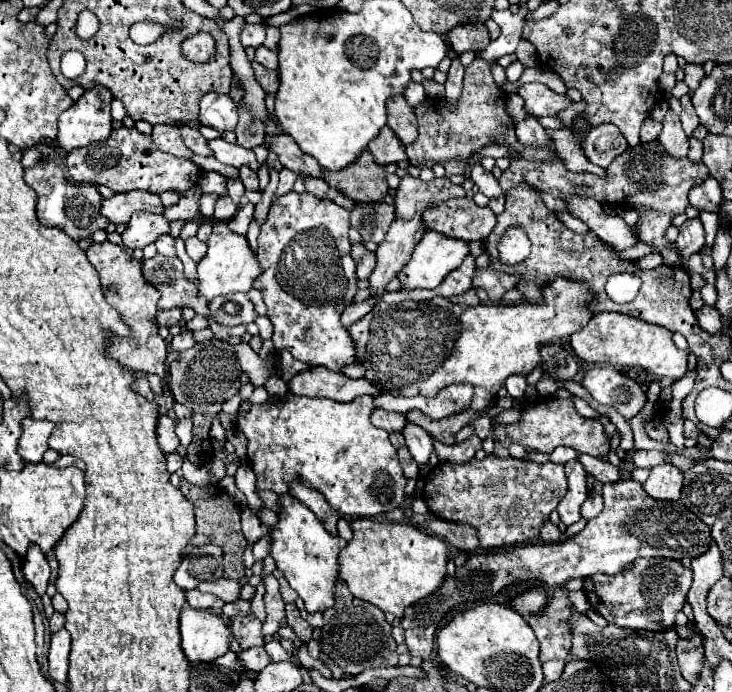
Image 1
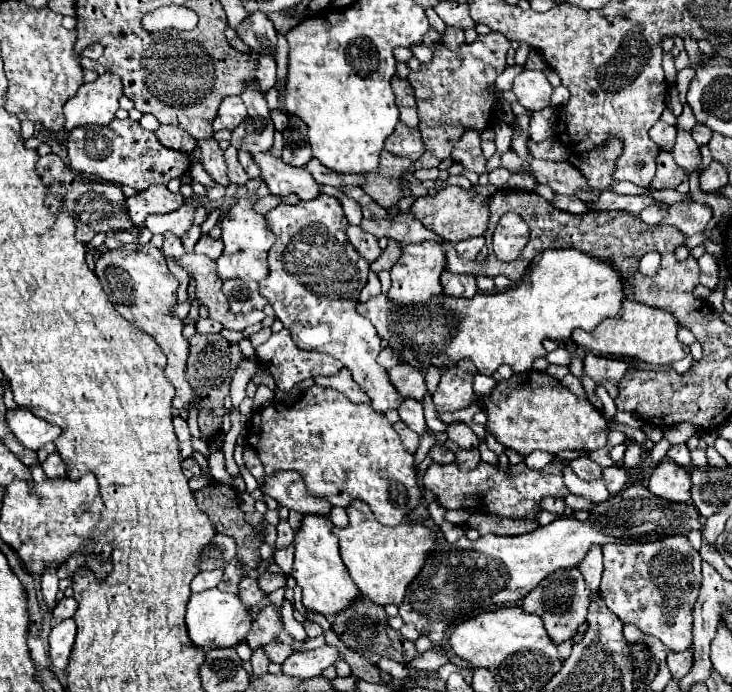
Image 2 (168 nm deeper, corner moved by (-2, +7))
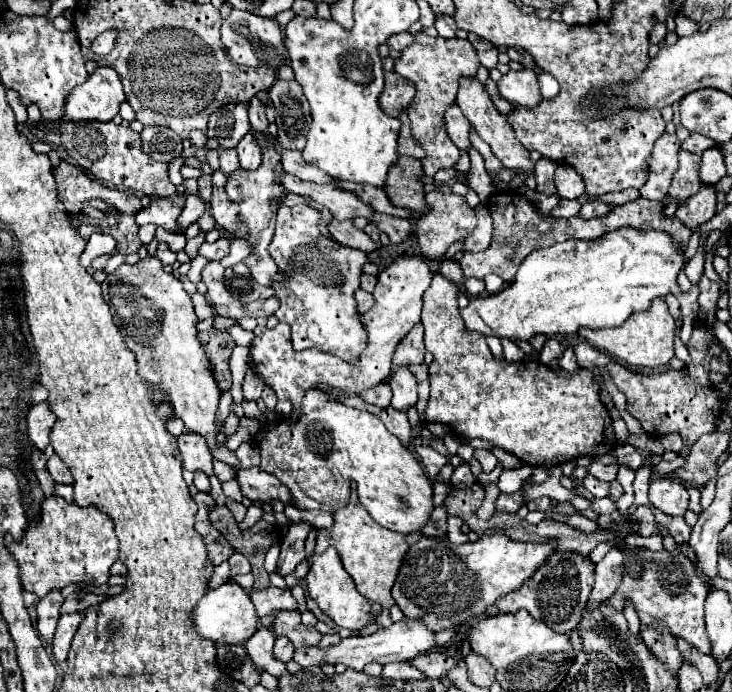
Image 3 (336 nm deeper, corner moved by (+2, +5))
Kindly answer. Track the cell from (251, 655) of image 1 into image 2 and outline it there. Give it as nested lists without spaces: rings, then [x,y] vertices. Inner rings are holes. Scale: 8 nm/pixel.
[[[274,641],[274,643],[266,645],[264,649],[266,649],[266,655],[270,657],[270,661],[272,661],[272,663],[284,663],[284,661],[286,661],[286,657],[290,657],[290,655],[292,655],[292,647],[290,647],[290,645],[286,645],[286,643],[278,643],[278,641]]]

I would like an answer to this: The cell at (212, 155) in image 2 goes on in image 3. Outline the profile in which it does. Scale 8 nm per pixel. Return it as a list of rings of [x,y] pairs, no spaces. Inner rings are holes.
[[[218,169],[212,171],[212,199],[210,199],[210,213],[220,227],[226,231],[238,231],[246,235],[246,227],[238,221],[238,207],[226,195],[226,175]]]

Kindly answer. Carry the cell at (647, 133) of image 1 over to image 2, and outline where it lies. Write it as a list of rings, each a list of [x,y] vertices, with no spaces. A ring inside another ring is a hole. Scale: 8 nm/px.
[[[658,121],[652,129],[650,129],[650,137],[660,145],[660,149],[664,151],[672,151],[674,141],[676,141],[676,127],[666,125],[664,121]]]

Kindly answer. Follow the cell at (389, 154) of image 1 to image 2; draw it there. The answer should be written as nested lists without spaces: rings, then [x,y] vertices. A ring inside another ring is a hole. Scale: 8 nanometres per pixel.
[[[398,123],[396,131],[386,141],[386,151],[400,155],[400,157],[408,157],[410,161],[420,159],[422,153],[424,153],[424,145],[422,145],[418,127],[410,129],[408,125]]]

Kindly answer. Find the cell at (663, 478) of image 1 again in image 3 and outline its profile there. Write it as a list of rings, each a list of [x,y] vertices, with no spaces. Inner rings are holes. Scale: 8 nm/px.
[[[658,475],[650,481],[650,501],[668,515],[682,515],[688,511],[688,491],[672,475]]]

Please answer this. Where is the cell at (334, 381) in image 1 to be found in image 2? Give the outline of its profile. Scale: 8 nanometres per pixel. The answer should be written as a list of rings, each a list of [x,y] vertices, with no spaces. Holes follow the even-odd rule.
[[[346,367],[342,371],[338,371],[336,375],[332,375],[332,377],[316,377],[316,385],[332,387],[332,389],[344,393],[354,403],[370,403],[370,397],[354,383],[354,379],[352,379],[352,375]]]

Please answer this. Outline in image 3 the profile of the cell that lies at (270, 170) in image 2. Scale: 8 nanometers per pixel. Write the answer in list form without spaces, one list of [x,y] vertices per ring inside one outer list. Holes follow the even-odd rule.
[[[282,173],[280,179],[282,187],[290,193],[298,193],[302,197],[310,197],[314,203],[320,203],[330,209],[330,213],[336,219],[354,219],[354,217],[366,217],[370,221],[374,209],[362,203],[354,193],[342,191],[336,185],[318,185],[310,181],[300,181],[298,177],[290,173]]]

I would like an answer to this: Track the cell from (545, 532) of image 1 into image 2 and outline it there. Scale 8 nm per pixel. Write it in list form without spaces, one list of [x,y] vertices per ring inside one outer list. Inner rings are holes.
[[[544,497],[544,501],[540,503],[540,507],[546,509],[546,511],[550,511],[550,513],[562,515],[566,503],[564,503],[564,499],[560,499],[560,497]]]

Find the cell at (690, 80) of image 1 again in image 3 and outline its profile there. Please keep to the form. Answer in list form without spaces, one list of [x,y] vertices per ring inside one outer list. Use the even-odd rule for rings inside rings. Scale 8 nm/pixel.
[[[676,15],[676,35],[678,35],[678,37],[692,35],[694,31],[698,31],[698,23],[694,23],[694,21],[688,19],[688,17]]]

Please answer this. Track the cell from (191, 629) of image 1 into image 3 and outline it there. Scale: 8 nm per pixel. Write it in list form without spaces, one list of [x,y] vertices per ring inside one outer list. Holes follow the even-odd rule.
[[[228,581],[218,589],[208,591],[190,611],[190,621],[194,631],[202,639],[210,639],[214,643],[224,643],[224,645],[242,645],[258,629],[258,615],[252,601],[248,593],[234,581]]]

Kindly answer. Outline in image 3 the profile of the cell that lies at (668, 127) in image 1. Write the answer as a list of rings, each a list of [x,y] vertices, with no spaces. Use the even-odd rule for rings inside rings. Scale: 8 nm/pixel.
[[[680,149],[678,151],[678,159],[680,159],[678,171],[674,173],[674,179],[672,179],[668,195],[678,197],[678,199],[684,201],[684,199],[692,197],[694,193],[698,193],[698,189],[700,189],[700,179],[698,179],[700,157],[690,153],[690,151]]]

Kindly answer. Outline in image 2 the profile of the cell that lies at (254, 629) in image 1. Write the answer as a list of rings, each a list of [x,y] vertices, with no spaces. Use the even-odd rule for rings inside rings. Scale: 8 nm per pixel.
[[[268,605],[256,615],[254,629],[250,629],[250,637],[246,637],[246,643],[252,649],[260,649],[266,643],[272,643],[274,639],[282,641],[282,643],[290,643],[294,647],[294,651],[300,651],[302,645],[304,645],[304,641],[296,641],[292,635],[288,635],[284,631],[278,607],[276,605]]]

